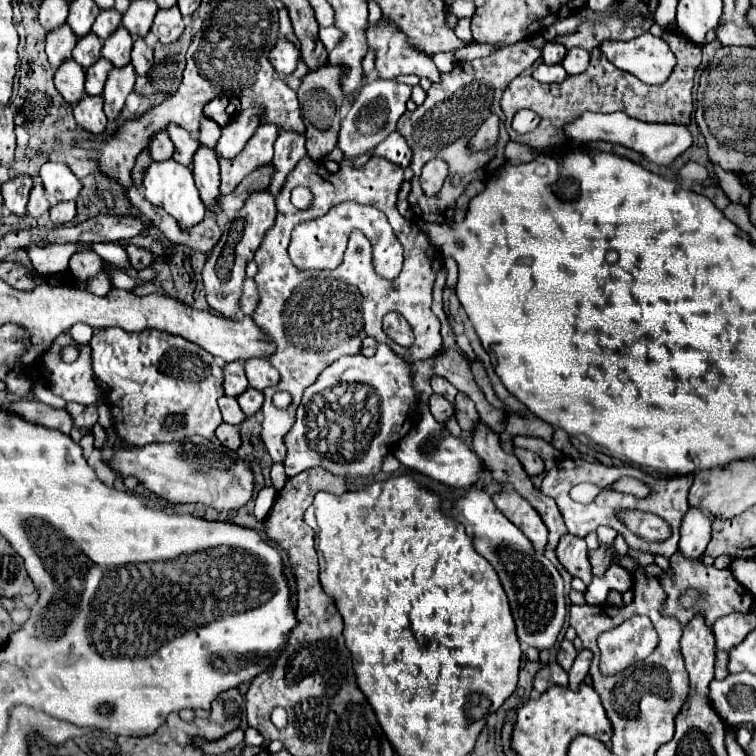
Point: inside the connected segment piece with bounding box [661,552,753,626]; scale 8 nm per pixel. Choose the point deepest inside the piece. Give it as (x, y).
(719, 595)

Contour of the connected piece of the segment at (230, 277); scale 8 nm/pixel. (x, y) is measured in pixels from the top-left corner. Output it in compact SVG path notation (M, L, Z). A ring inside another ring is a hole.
M259 190L259 192L249 194L249 198L245 200L243 208L235 214L235 218L223 226L223 236L215 244L213 252L209 254L205 262L203 284L207 292L207 302L211 308L215 308L227 318L233 318L233 314L237 312L237 300L241 294L243 278L245 278L245 266L249 260L253 260L253 254L259 248L265 232L273 226L275 214L277 214L275 198L269 190Z

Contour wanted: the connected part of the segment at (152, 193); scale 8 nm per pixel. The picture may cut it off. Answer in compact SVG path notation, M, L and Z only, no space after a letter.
M167 158L167 160L161 160L161 162L153 160L147 166L147 170L143 174L143 194L151 204L165 208L183 228L195 226L205 216L205 206L203 206L203 202L199 198L197 188L195 188L191 168L185 168L183 164L179 164L173 158Z

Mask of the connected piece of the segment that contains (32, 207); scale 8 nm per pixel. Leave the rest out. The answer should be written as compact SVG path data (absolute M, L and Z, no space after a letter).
M35 182L33 190L31 190L31 196L29 196L29 204L27 204L27 214L29 216L41 216L45 212L49 212L49 202L45 198L45 190L43 190L43 184L41 182Z

